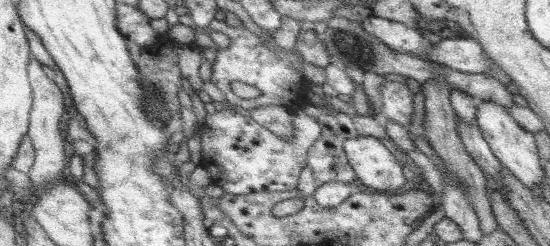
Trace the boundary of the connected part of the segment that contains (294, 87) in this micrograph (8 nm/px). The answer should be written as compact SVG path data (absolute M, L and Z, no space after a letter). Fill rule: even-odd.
M282 16L281 21L282 24L278 30L267 32L273 36L271 40L261 38L261 35L254 34L244 26L231 27L217 19L213 19L208 24L209 30L221 32L230 39L230 46L208 53L214 63L211 83L224 93L229 104L248 111L270 105L285 106L288 110L292 110L314 102L303 75L301 62L304 60L295 50L295 42L302 28L297 20L289 16ZM232 82L244 82L244 84L256 86L262 93L251 100L244 100L232 92L230 89Z

